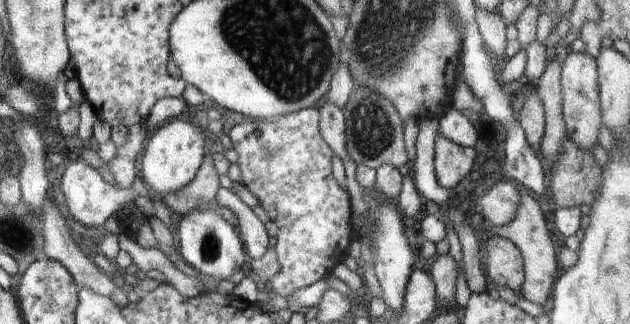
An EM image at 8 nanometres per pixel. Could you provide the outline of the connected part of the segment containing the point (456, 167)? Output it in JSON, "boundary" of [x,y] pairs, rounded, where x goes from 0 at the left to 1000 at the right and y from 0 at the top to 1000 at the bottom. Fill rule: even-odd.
{"boundary":[[[698,410],[692,420],[689,457],[689,534],[694,562],[713,586],[756,519],[754,460],[733,454]]]}

